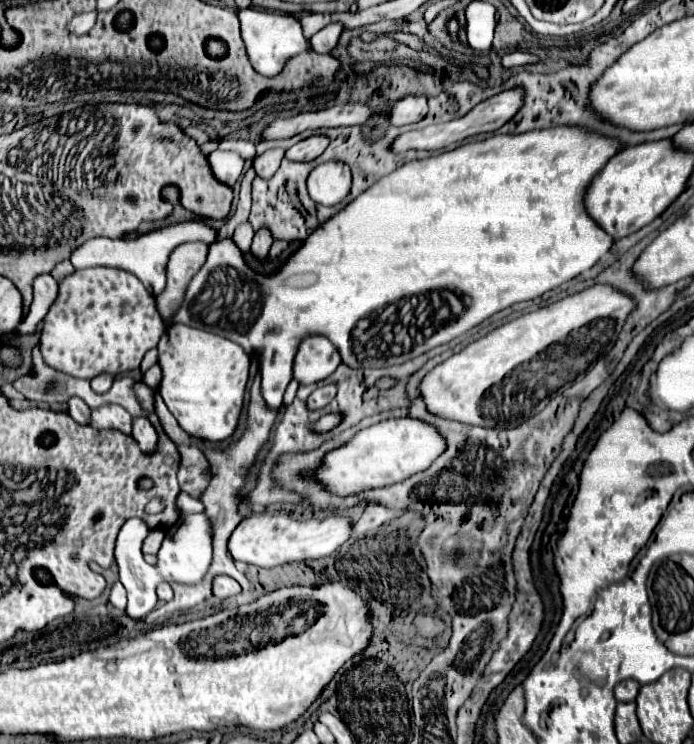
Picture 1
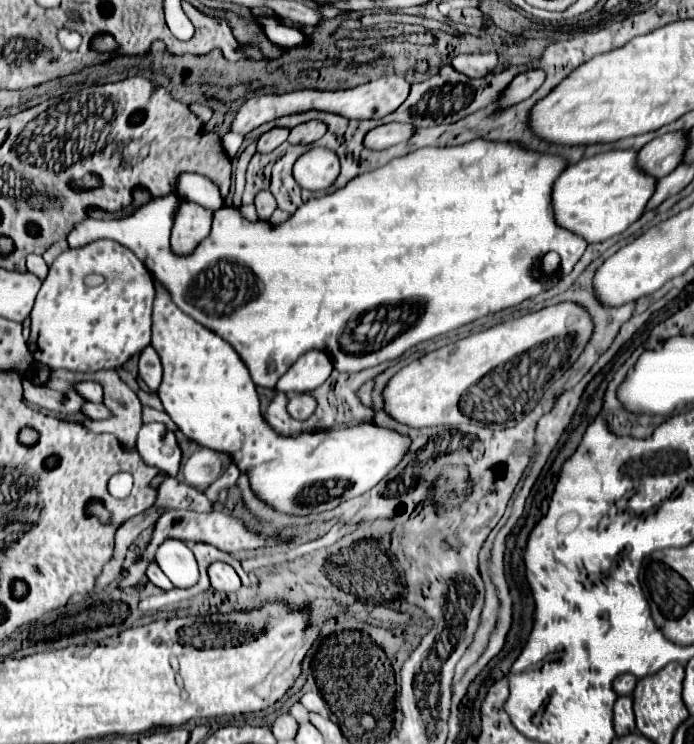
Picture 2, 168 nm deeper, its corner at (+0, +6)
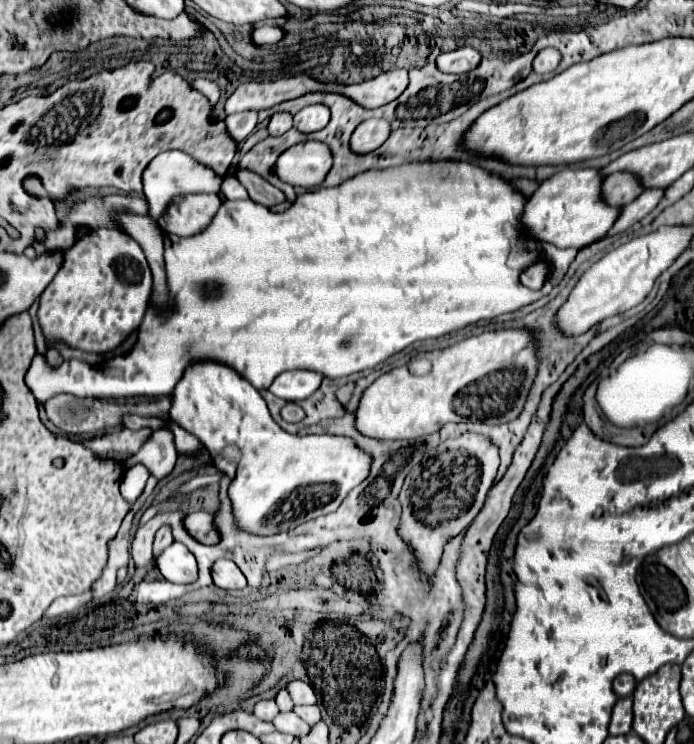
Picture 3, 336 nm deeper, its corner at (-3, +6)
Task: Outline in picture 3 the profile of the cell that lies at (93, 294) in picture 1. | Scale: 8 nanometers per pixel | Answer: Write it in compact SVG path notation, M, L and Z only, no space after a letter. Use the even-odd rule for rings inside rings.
M115 228L91 230L85 238L77 240L65 252L61 270L41 294L39 322L43 328L45 340L47 342L59 340L71 348L79 348L83 352L93 352L93 354L111 352L125 340L125 336L137 330L145 314L145 306L149 304L151 292L153 292L151 270L141 246L133 238L129 238L127 234L121 234L121 230L115 230Z

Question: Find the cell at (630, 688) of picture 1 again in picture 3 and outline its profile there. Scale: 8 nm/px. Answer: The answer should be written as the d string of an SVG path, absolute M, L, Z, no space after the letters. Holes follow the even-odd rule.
M621 674L613 680L613 692L617 694L617 698L625 698L625 696L631 696L633 690L635 690L635 678L631 674Z

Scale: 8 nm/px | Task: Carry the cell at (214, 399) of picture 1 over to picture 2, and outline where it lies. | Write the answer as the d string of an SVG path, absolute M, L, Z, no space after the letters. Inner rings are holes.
M156 284L154 314L152 314L152 348L158 352L158 356L160 356L160 360L162 360L162 368L164 368L164 376L162 376L162 384L160 384L160 388L158 388L158 396L160 396L162 404L164 404L164 410L166 410L168 416L172 418L172 422L174 422L188 438L192 438L192 440L198 442L200 446L218 450L218 452L224 452L224 454L230 454L230 456L234 458L234 462L238 464L238 468L250 476L252 490L254 490L264 502L268 502L272 508L280 510L280 512L286 512L286 514L324 512L324 510L336 508L338 502L342 502L342 500L350 500L350 498L362 496L364 492L368 492L370 488L374 488L382 478L386 478L386 476L404 460L404 456L406 456L408 450L410 450L410 436L404 436L404 434L400 434L400 432L396 432L396 430L388 430L388 428L382 428L382 426L376 426L376 424L360 424L360 426L340 428L340 430L332 430L332 432L300 434L300 436L296 436L296 438L288 438L288 436L276 434L274 430L270 430L270 426L266 426L266 420L264 420L262 414L260 414L260 400L258 400L254 382L252 382L252 378L250 378L250 372L248 372L246 364L244 364L242 358L236 354L236 350L234 350L228 342L224 342L218 334L214 334L212 330L208 330L206 326L200 326L200 322L196 322L194 318L190 318L188 314L184 314L182 310L178 310L178 308L170 302L170 296L166 294L166 290L162 290L158 284Z

